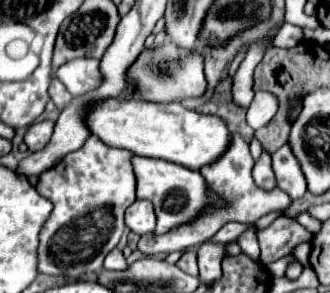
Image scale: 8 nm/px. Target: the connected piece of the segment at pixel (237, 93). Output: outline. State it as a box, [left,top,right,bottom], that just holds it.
[231,43,265,107]

